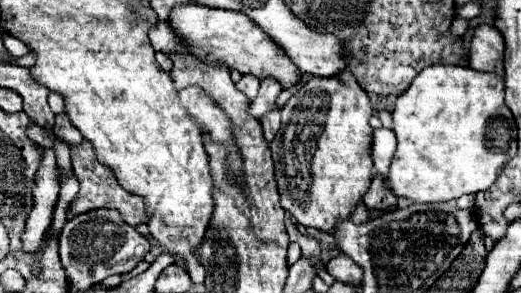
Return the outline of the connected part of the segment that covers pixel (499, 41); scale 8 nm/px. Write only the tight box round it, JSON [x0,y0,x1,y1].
[470,25,504,77]

